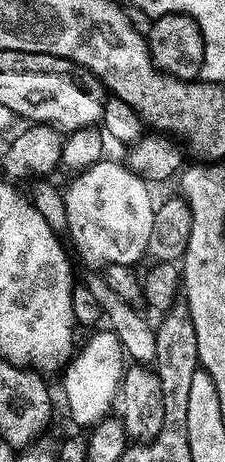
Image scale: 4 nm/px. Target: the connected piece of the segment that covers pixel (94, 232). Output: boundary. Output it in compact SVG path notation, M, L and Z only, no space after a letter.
M103 158L96 165L90 166L84 172L75 173L71 177L68 189L63 189L66 214L69 218L68 231L70 239L76 243L80 256L88 264L123 264L135 265L135 260L144 260L150 242L150 230L154 226L156 204L152 200L149 185L139 176L134 174L123 163L115 164L110 158Z

